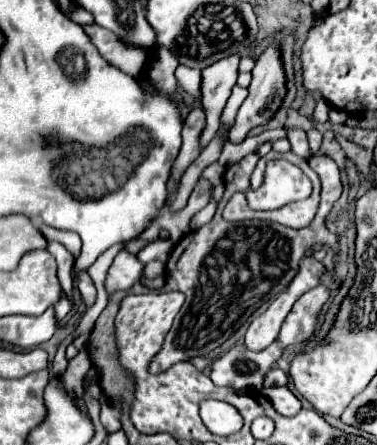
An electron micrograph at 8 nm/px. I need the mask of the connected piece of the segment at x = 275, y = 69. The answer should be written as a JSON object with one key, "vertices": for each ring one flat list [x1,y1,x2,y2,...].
{"vertices":[[269,46,259,56,259,60,253,68,253,80,249,84,249,96,245,98,245,102,241,104,241,108,237,112,235,123,228,133,228,140,232,143,240,143,245,140,245,136,251,128,261,126,267,120,271,120,271,116,281,106,283,96,285,96,285,72,283,72,283,64,281,64,281,54,279,54,277,46]]}

